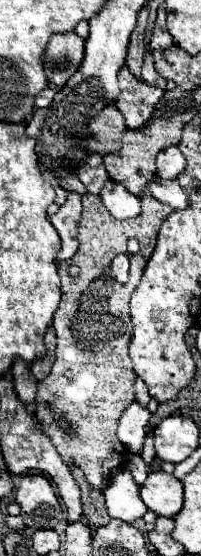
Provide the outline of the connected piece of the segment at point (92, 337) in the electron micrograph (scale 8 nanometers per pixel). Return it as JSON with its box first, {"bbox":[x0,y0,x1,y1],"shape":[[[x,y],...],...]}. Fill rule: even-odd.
{"bbox":[36,190,172,490],"shape":[[[148,190],[140,196],[142,200],[142,214],[132,218],[132,220],[116,220],[108,214],[104,208],[100,196],[88,194],[82,198],[84,210],[82,210],[82,220],[78,226],[78,242],[80,248],[70,260],[62,260],[58,264],[58,274],[62,278],[62,300],[58,306],[58,312],[54,316],[54,330],[56,330],[56,362],[52,366],[50,376],[44,382],[38,382],[38,394],[36,394],[36,418],[40,420],[42,432],[50,438],[50,442],[56,446],[58,454],[70,468],[80,468],[88,484],[96,490],[106,490],[110,478],[124,466],[128,452],[124,444],[118,440],[116,430],[118,430],[118,420],[122,412],[132,404],[134,400],[134,390],[132,390],[132,362],[128,358],[128,344],[132,336],[132,320],[130,320],[130,310],[128,302],[132,292],[136,290],[142,270],[152,256],[158,228],[164,222],[164,218],[172,212],[170,206],[154,200]],[[136,238],[140,242],[140,252],[130,256],[130,278],[126,284],[118,284],[108,272],[110,272],[110,262],[114,256],[126,252],[126,240]]]}

